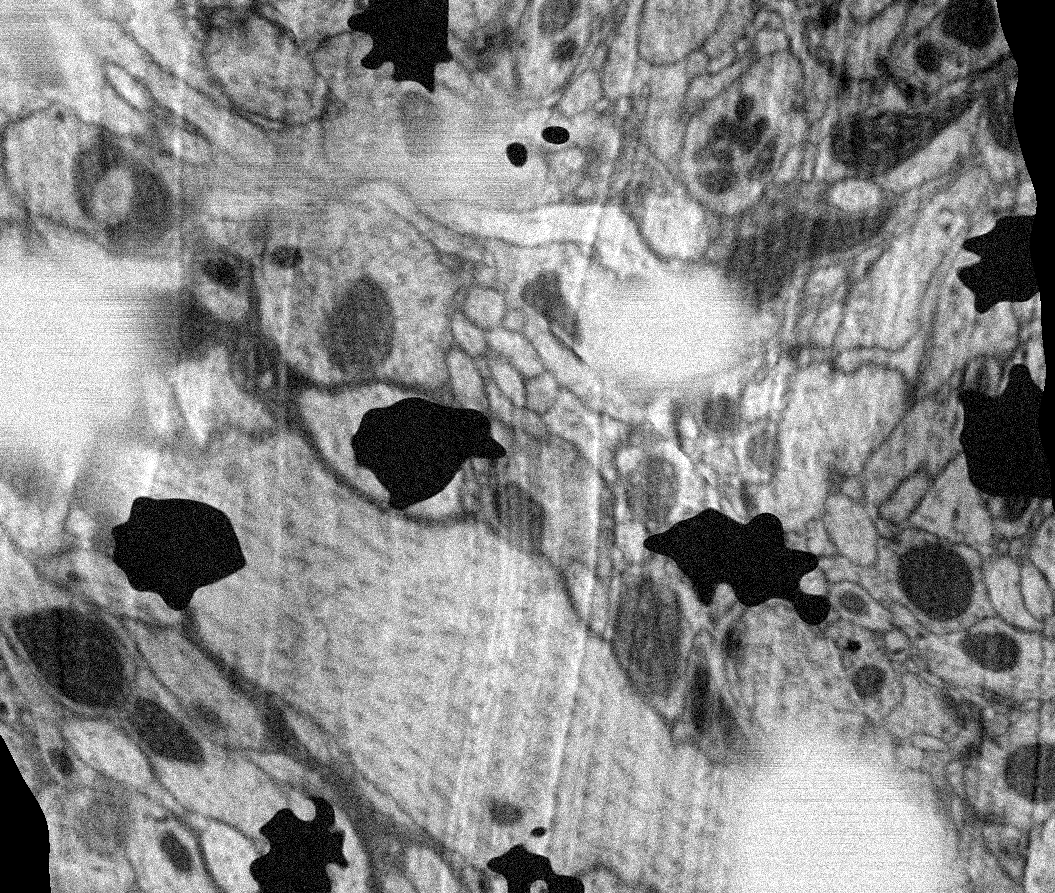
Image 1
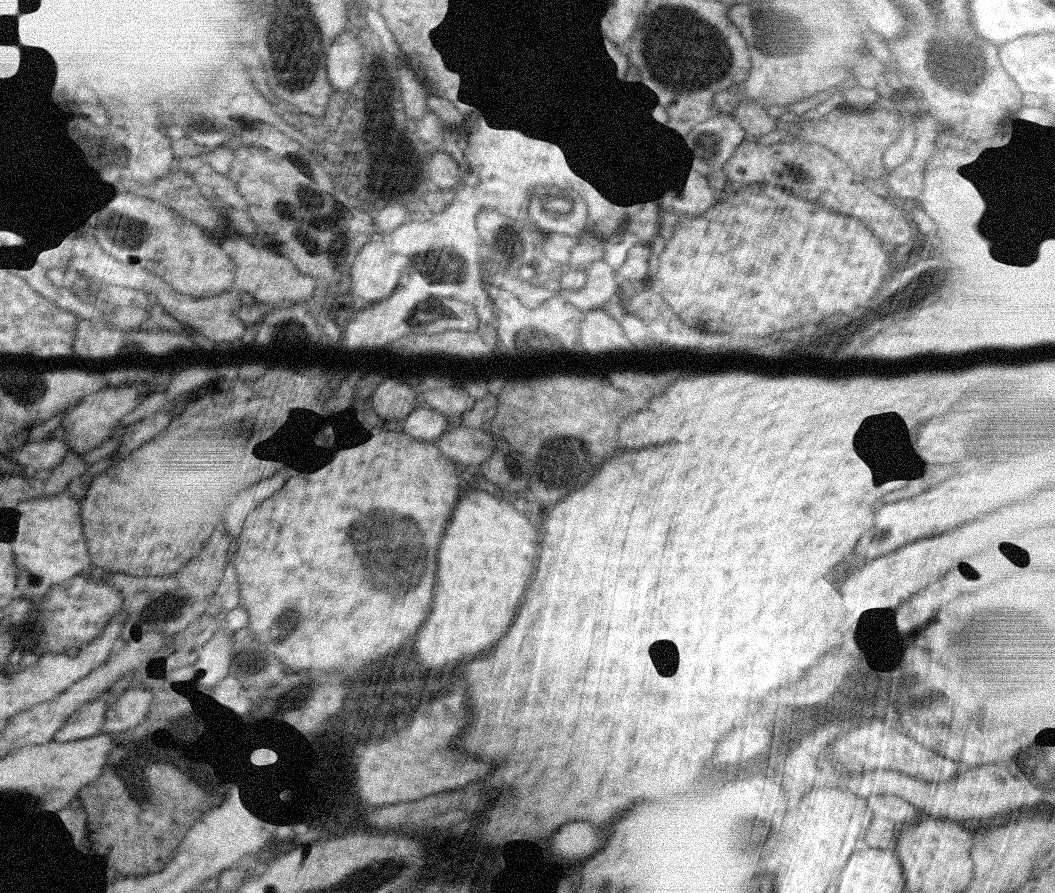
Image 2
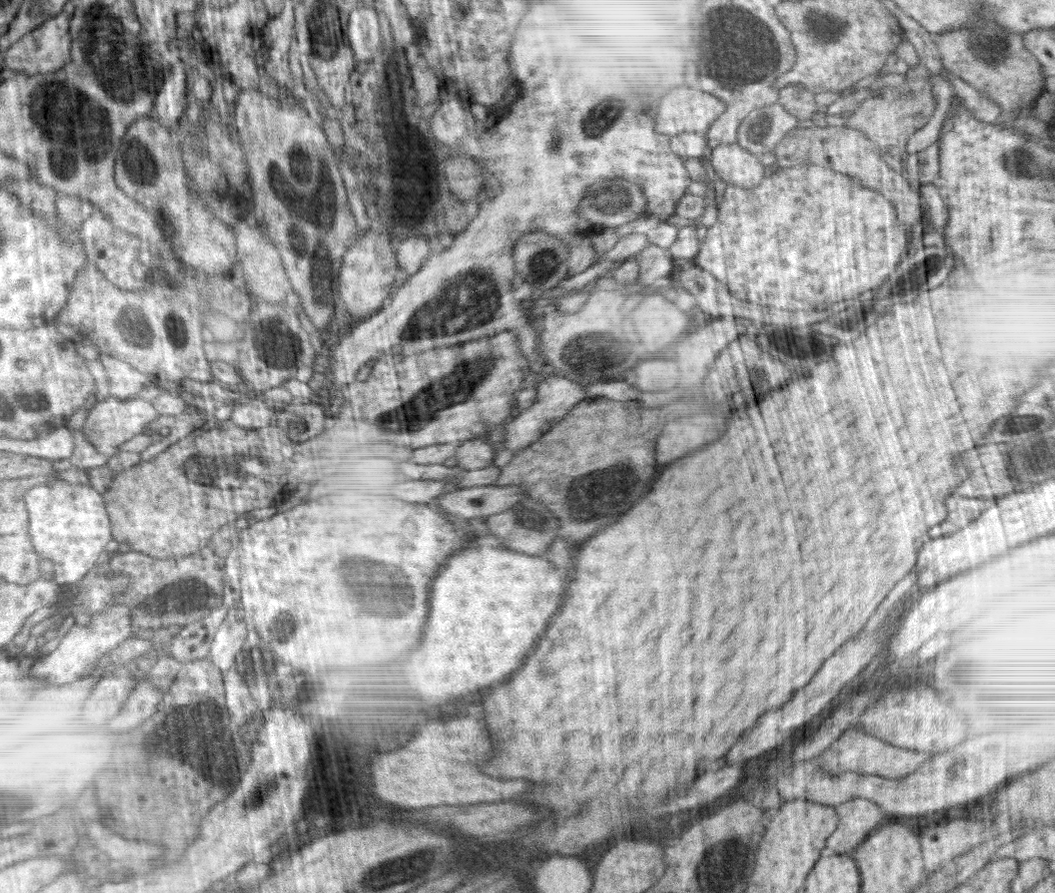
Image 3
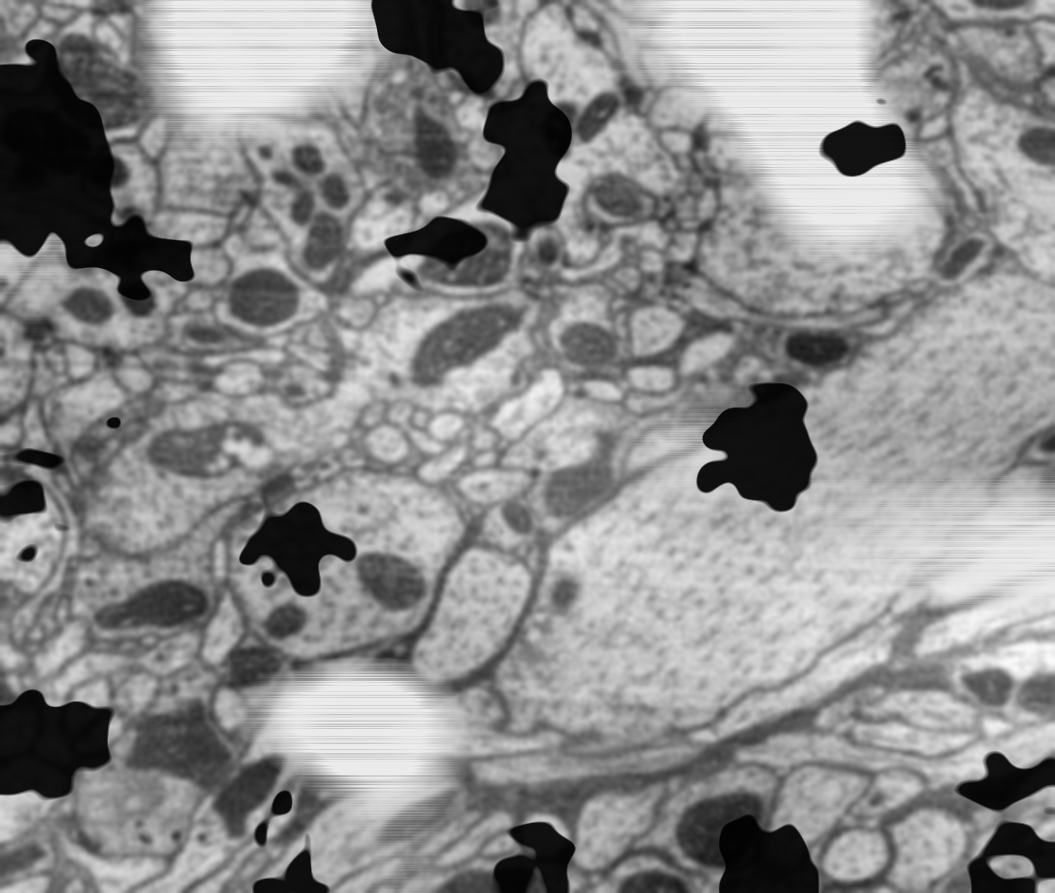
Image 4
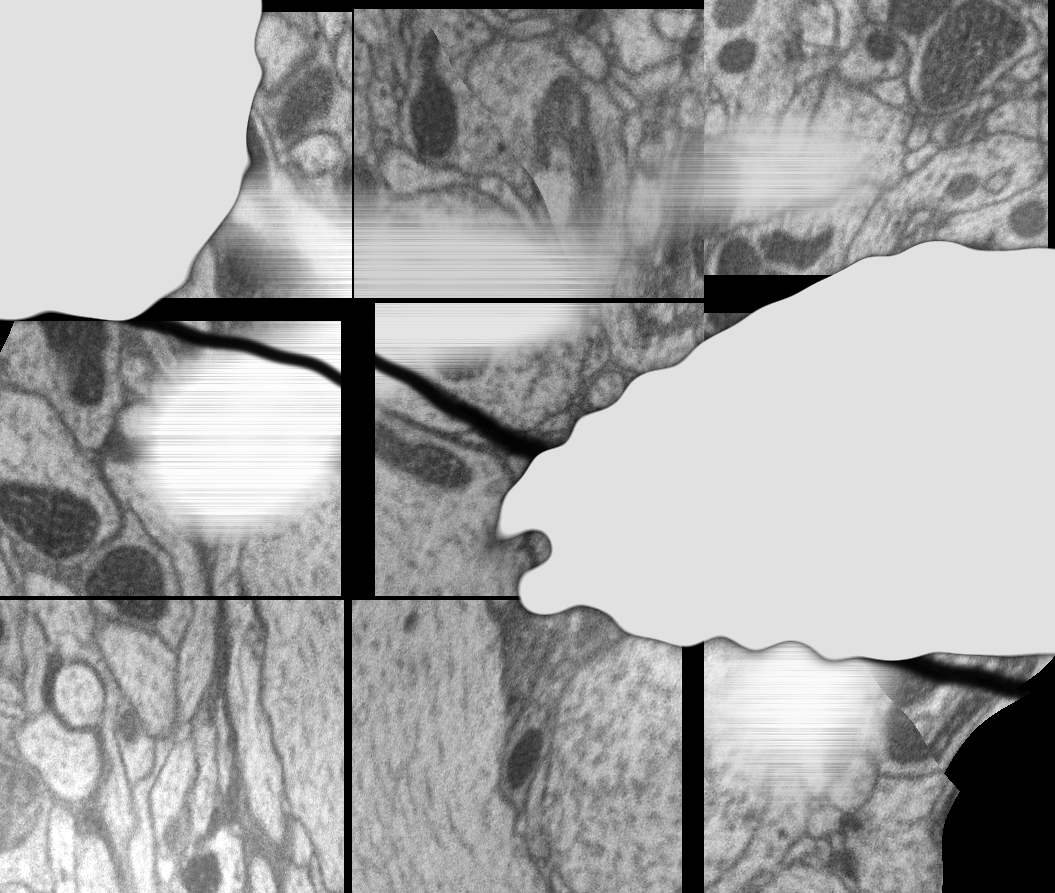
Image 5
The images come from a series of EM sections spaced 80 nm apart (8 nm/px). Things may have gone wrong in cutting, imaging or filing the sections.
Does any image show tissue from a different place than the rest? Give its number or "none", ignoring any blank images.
none

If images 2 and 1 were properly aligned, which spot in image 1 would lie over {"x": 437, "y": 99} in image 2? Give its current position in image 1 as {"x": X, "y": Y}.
{"x": 839, "y": 302}

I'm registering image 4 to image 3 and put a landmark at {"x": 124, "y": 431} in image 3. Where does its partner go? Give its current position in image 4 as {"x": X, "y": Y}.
{"x": 78, "y": 416}

